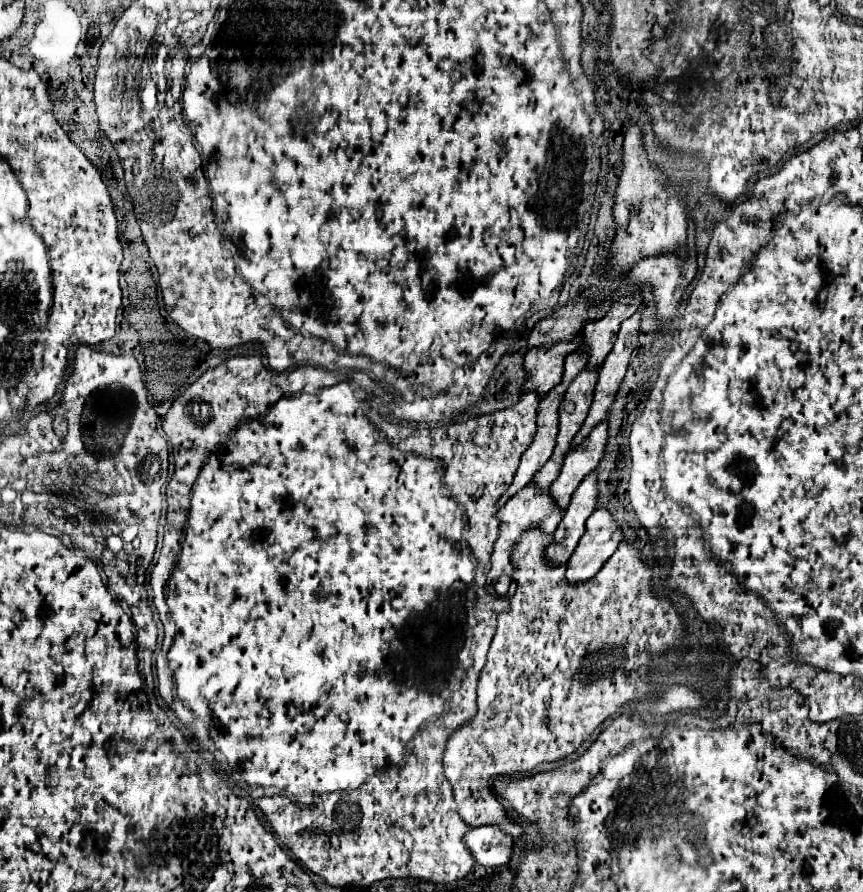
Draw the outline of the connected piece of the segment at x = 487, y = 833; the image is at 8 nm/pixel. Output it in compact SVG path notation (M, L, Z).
M495 826L473 828L463 836L463 842L481 866L503 866L511 858L513 838Z

